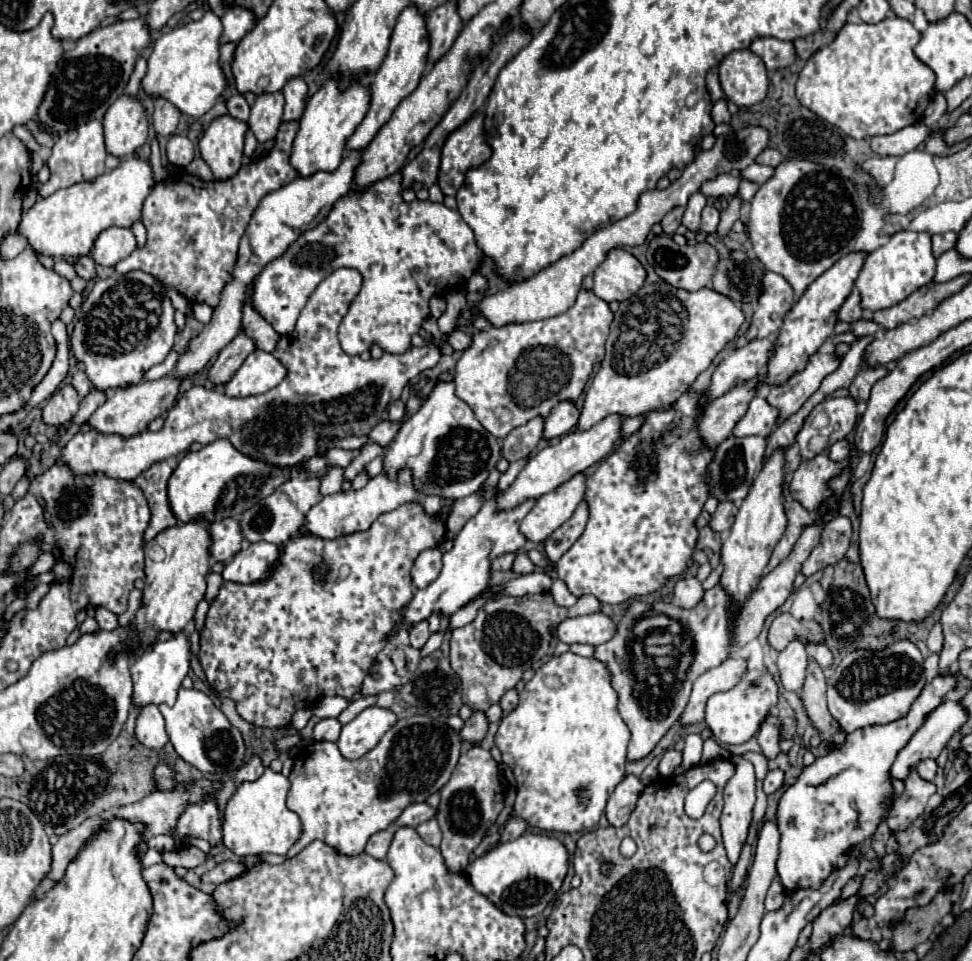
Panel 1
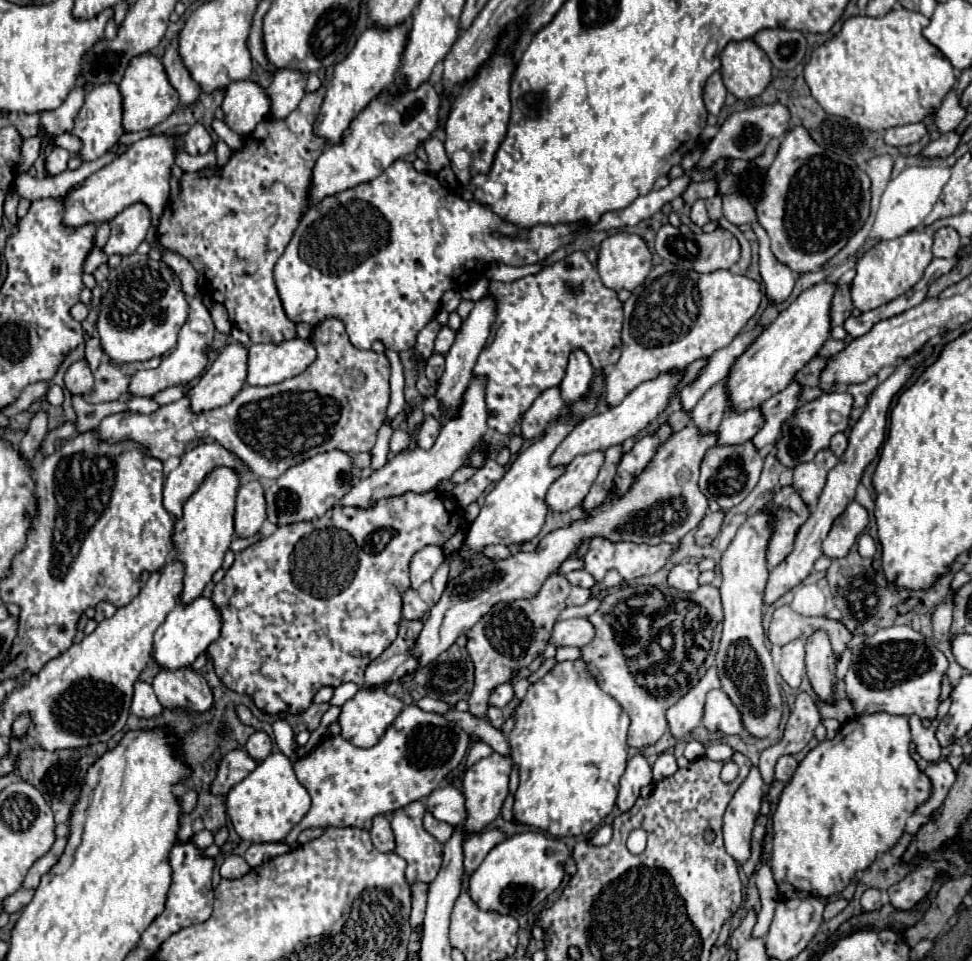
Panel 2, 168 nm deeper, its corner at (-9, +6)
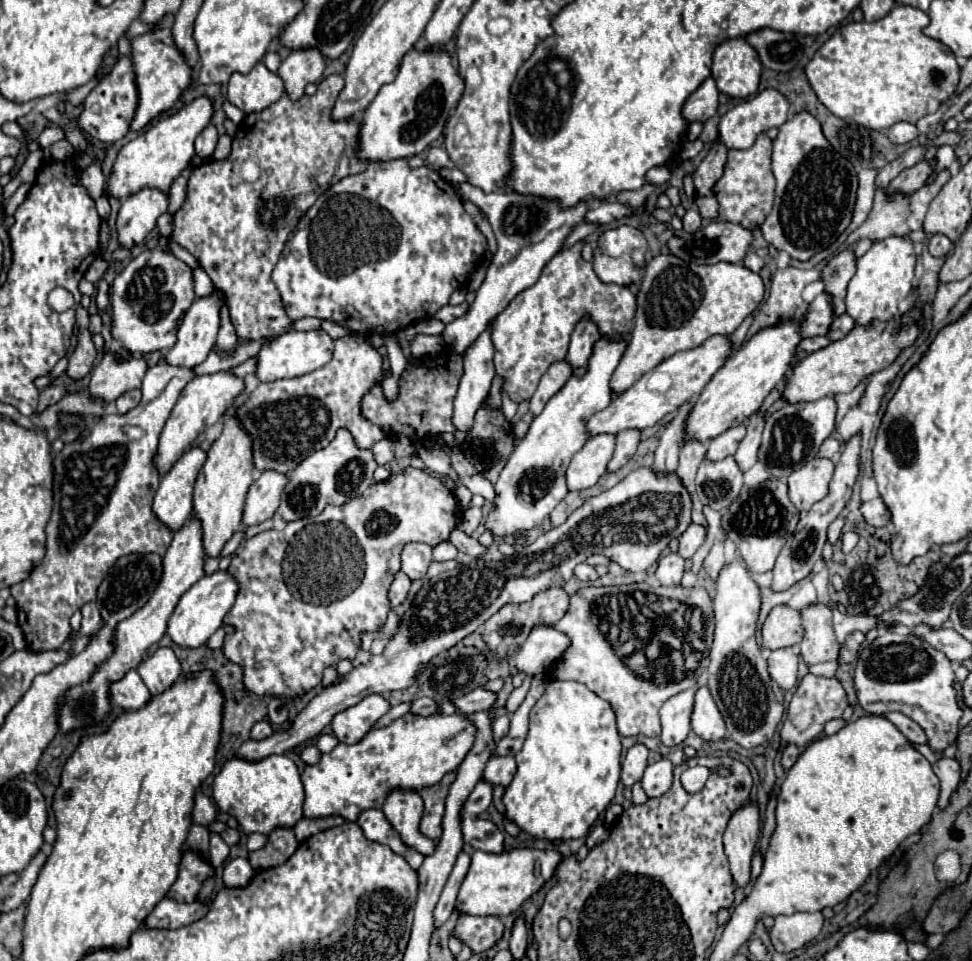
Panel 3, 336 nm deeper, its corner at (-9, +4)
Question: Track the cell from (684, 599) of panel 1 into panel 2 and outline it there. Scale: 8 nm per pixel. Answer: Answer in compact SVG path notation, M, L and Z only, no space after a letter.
M679 563L679 565L673 565L673 569L669 571L667 585L675 587L679 591L695 591L699 587L697 577L699 577L697 565L693 565L693 563Z

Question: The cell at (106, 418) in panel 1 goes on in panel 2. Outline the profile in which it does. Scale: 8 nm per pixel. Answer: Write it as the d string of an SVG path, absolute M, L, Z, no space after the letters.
M199 297L189 299L189 317L187 317L185 325L179 331L177 347L173 349L173 353L169 353L161 359L159 367L147 369L147 371L137 371L131 379L129 393L137 395L137 397L153 397L155 393L159 393L165 387L195 381L203 373L203 369L207 367L207 361L209 361L207 353L209 353L209 347L213 343L213 333L215 333L215 325L211 321L209 309L203 305L203 301Z

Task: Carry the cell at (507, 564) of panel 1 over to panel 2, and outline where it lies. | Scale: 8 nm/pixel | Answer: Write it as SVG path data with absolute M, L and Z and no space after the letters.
M491 545L491 547L483 547L483 551L481 551L485 557L489 557L489 559L493 559L493 561L499 561L499 559L507 559L511 553L509 553L509 549L505 547L505 545Z

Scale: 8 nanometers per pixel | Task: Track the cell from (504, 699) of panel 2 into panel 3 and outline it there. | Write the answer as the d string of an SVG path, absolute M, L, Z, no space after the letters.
M481 687L473 689L465 697L455 699L455 705L463 715L469 715L469 713L475 713L475 711L487 711L495 703L497 703L497 693L489 691L489 689L481 689Z

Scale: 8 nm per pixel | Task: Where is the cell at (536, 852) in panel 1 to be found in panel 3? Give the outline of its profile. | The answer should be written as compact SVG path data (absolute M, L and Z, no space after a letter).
M513 847L503 849L501 853L473 851L469 873L457 895L457 909L467 915L515 915L521 911L523 903L531 899L533 893L537 893L547 881L551 881L561 861L565 861L565 855L559 853L555 847Z

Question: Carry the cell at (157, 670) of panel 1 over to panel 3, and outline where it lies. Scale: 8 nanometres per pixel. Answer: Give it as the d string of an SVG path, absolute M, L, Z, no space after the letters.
M217 571L211 577L199 579L189 591L183 593L173 615L169 617L167 635L171 637L171 641L183 649L197 649L197 647L205 645L207 639L221 627L223 617L235 603L237 589L239 587L235 585L235 581L229 577L227 571Z

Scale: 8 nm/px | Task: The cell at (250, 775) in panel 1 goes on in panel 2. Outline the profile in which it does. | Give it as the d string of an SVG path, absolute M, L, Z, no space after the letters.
M255 731L255 733L247 739L247 745L245 745L247 753L249 753L255 761L263 761L263 759L271 753L271 747L273 747L271 737L269 737L265 731Z

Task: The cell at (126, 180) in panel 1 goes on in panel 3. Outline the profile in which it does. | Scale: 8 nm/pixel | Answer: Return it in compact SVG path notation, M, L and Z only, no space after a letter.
M201 97L201 99L195 99L193 103L185 105L181 111L159 119L155 125L151 125L145 133L141 133L137 139L129 141L119 151L117 161L111 169L109 181L103 189L103 195L115 197L115 199L127 199L141 189L169 191L175 177L185 167L189 167L189 163L195 155L193 141L209 125L211 117L213 117L213 105L209 99Z

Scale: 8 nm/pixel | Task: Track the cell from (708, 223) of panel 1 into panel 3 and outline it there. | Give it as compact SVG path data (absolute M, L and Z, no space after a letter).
M713 195L711 197L697 197L695 205L697 205L701 217L705 217L705 219L717 219L717 215L719 215L719 203L717 203L717 199Z

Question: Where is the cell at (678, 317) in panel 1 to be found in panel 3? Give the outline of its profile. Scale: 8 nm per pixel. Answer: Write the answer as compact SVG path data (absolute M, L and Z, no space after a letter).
M671 253L653 257L647 263L637 293L635 327L629 345L611 377L613 393L625 393L647 371L677 351L695 349L711 335L731 335L741 321L759 307L763 293L761 277L743 265L681 263L679 257Z

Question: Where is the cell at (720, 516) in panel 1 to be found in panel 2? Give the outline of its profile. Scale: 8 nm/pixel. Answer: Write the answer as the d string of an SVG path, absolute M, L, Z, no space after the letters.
M717 511L717 513L707 513L705 517L703 517L703 521L701 521L701 525L697 527L697 531L695 531L695 543L697 545L709 545L711 543L711 539L715 539L717 537L717 533L719 533L719 529L721 529L721 523L723 523L723 513L721 511Z

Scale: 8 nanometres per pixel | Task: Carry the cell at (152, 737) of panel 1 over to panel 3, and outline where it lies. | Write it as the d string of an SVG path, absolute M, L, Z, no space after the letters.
M131 669L121 681L111 683L111 699L113 703L117 703L119 707L123 707L125 711L137 711L141 707L145 707L151 699L151 693L147 689L147 685L143 683L143 679L139 677L137 669Z

